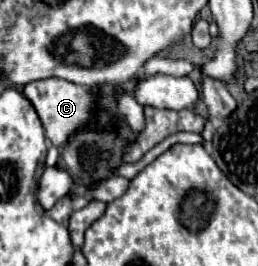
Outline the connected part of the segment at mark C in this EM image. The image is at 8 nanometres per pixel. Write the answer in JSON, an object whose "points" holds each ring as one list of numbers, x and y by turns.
{"points":[[42,79,42,81,32,81,28,85,24,85,22,89,24,97,34,105,44,131,46,131,46,139,56,145,58,149,64,147,64,143,68,141,68,137,90,119,90,111,94,107,94,89,92,87,82,87,64,79]]}

